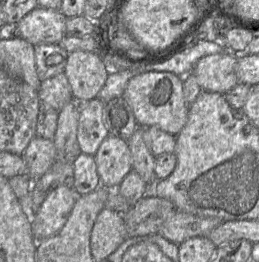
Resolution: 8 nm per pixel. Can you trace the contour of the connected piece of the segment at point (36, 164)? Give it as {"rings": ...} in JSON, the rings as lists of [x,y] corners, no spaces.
{"rings":[[[36,135],[28,144],[22,157],[27,167],[27,175],[32,180],[37,180],[51,168],[56,160],[54,141]]]}

